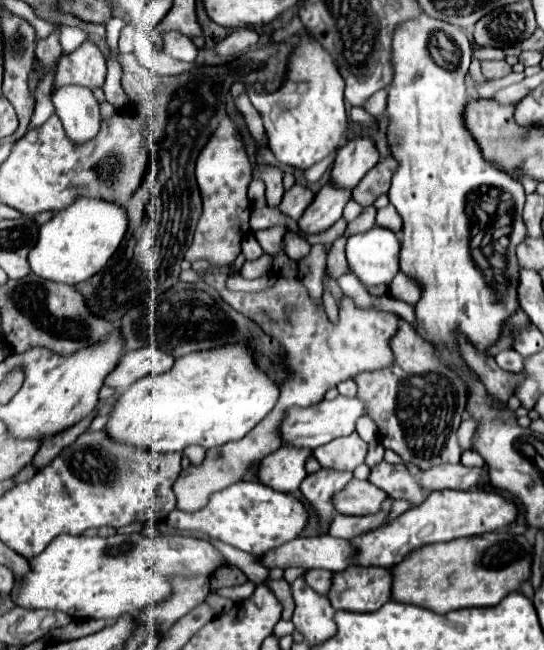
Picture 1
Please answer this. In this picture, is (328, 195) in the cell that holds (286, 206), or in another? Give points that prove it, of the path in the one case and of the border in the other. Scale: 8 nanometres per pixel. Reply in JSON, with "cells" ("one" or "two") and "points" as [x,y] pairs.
{"cells":"two","points":[[297,221],[300,221],[303,212],[305,212],[305,210],[309,207],[309,204],[313,203],[315,190]]}

